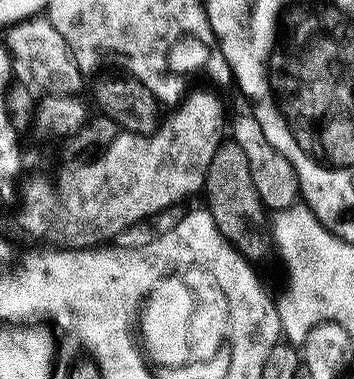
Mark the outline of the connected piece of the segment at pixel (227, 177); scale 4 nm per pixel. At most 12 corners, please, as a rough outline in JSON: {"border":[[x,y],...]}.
{"border":[[221,143],[202,189],[245,260],[270,252],[270,216],[240,146]]}

